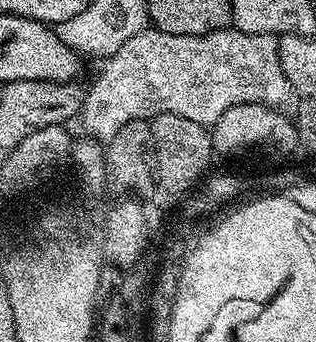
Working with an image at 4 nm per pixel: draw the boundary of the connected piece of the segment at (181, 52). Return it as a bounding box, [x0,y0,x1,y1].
[81,30,299,142]

